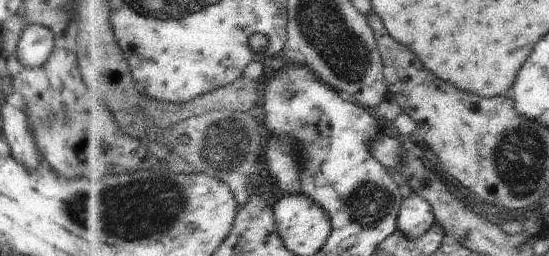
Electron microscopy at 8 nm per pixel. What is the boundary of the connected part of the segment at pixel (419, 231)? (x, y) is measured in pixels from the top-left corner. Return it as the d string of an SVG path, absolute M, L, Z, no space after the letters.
M414 192L405 199L400 211L399 230L412 240L421 240L439 223L434 205L421 194Z

